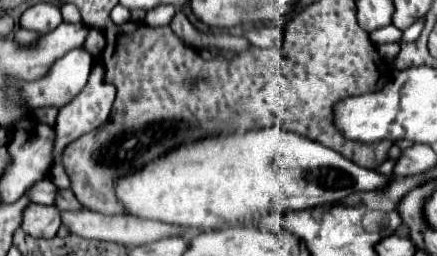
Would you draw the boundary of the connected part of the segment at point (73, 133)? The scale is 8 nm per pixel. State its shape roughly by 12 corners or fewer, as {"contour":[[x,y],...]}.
{"contour":[[97,63],[85,89],[59,111],[53,161],[101,127],[115,99]]}

